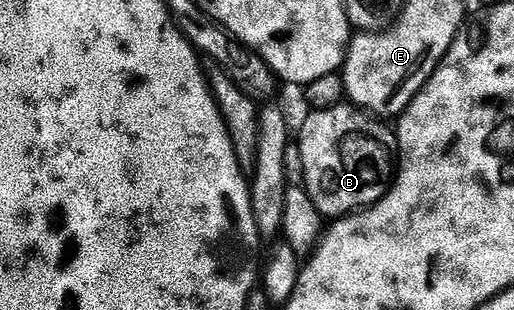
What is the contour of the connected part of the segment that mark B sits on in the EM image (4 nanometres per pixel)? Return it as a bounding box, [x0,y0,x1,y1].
[298,102,400,218]

